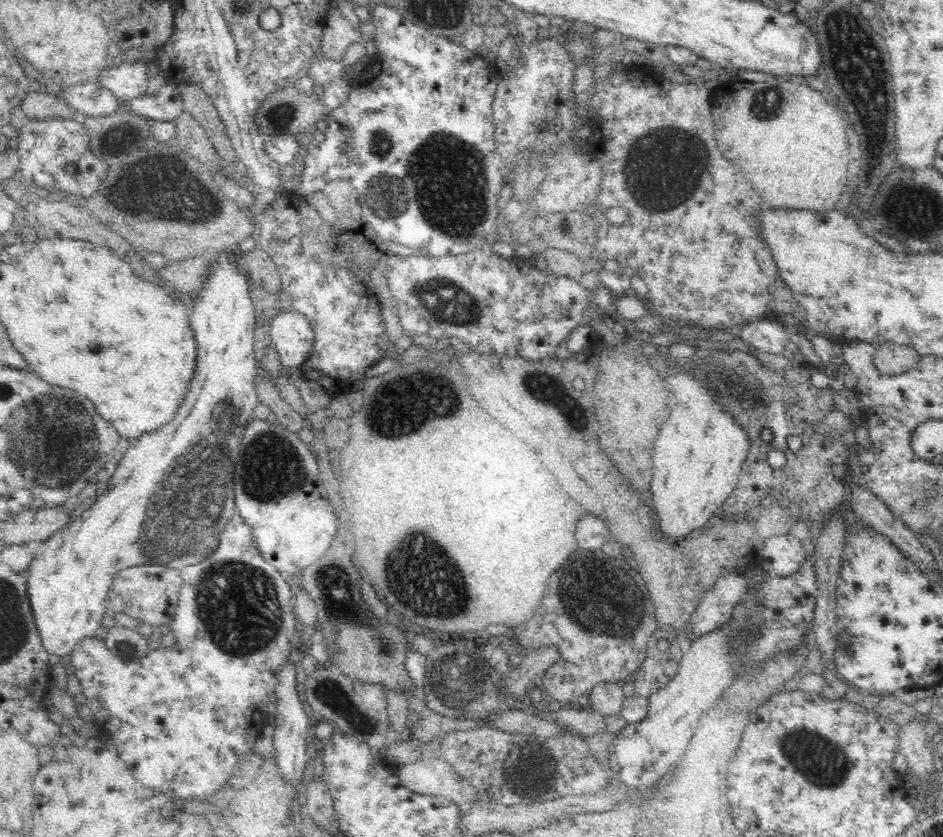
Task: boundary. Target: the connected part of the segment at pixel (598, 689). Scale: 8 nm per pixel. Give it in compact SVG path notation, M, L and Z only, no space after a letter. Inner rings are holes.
M599 683L589 692L591 710L604 717L613 716L613 713L622 708L628 692L628 687L622 687L618 683Z

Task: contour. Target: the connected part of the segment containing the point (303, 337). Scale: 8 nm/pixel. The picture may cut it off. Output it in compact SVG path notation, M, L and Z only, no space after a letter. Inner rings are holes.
M284 308L272 321L269 335L284 367L296 371L308 361L315 334L304 315Z

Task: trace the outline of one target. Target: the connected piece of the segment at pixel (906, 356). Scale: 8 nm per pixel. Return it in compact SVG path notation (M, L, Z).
M884 342L874 348L872 363L882 374L899 375L911 371L923 357L912 346Z

